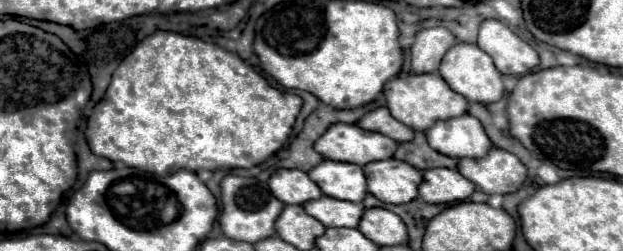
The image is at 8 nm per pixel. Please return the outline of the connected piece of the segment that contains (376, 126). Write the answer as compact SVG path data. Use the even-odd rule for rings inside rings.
M377 107L375 111L371 111L365 117L361 117L357 125L367 129L367 131L383 133L383 135L395 139L397 143L405 143L405 141L411 141L415 137L413 129L409 129L407 125L399 123L397 119L393 119L387 107Z

